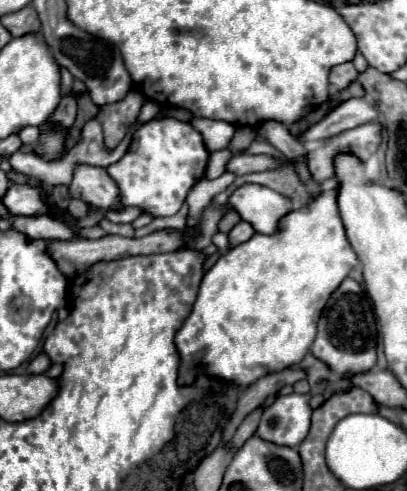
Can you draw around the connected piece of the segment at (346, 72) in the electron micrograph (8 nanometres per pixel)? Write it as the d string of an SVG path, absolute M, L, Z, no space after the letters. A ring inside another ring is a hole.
M338 65L338 67L332 67L330 69L330 83L336 85L338 89L346 89L352 81L356 81L356 75L358 71L352 67L352 65Z

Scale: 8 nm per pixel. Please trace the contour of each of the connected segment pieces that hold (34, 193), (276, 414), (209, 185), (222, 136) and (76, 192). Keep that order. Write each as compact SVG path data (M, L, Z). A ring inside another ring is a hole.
M10 185L2 197L2 205L12 215L44 215L48 207L44 203L44 187L34 189L28 185Z
M300 393L276 397L276 401L264 409L256 435L276 445L298 447L310 429L312 409L308 401L310 395Z
M224 173L218 179L212 179L212 181L200 179L192 187L192 191L186 197L186 201L190 205L190 213L188 213L188 219L186 219L186 229L192 229L192 227L196 227L200 223L202 211L208 207L208 203L212 201L212 197L218 195L218 193L222 193L232 181L234 181L234 175Z
M192 117L190 125L204 137L204 145L208 145L210 153L226 149L232 135L234 135L234 125L230 125L226 121L212 121L212 119Z
M78 165L70 185L70 195L74 199L80 197L84 203L102 207L106 211L124 211L124 205L120 201L120 189L102 167Z

